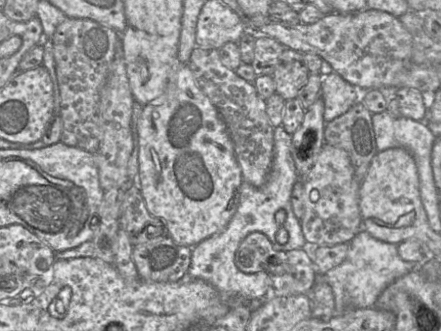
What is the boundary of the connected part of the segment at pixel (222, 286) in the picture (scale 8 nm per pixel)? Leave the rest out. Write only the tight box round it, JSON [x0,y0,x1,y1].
[187,126,307,307]

